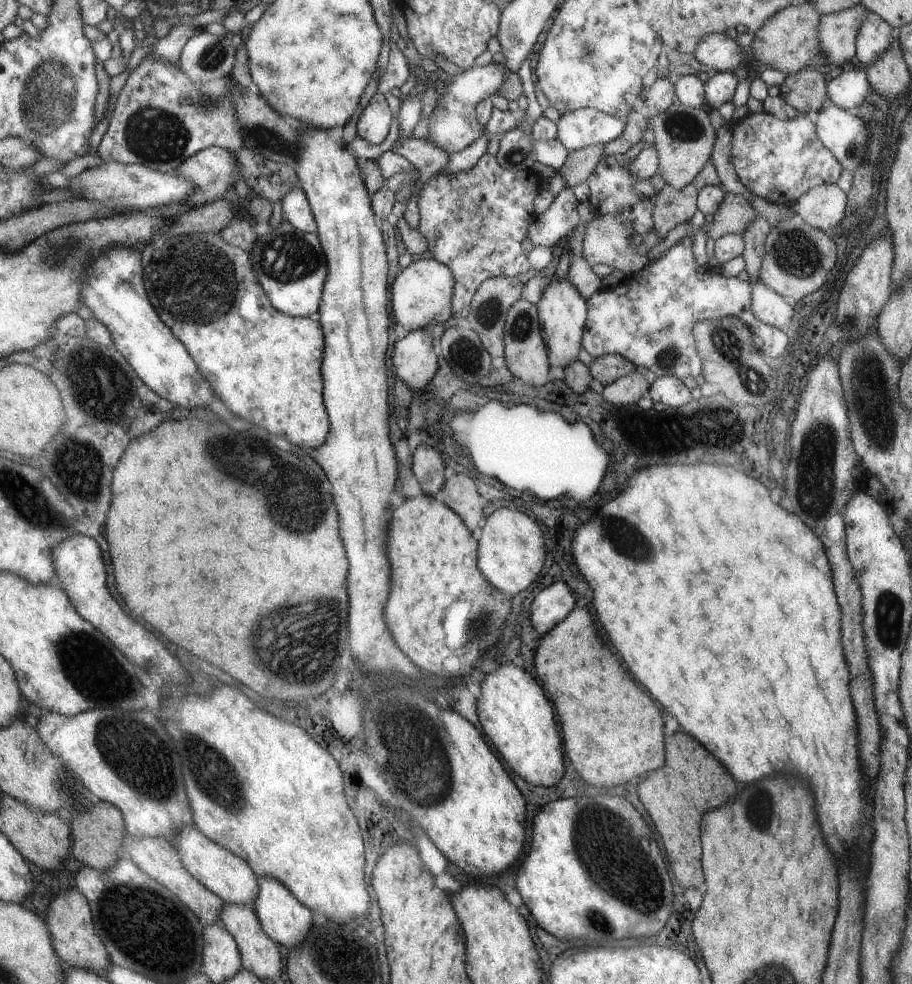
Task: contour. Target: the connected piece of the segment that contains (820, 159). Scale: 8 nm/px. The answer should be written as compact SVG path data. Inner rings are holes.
M765 112L748 113L730 126L730 162L743 187L767 202L790 206L806 191L822 183L835 183L841 174L840 162L816 136L816 128L804 115L778 120Z

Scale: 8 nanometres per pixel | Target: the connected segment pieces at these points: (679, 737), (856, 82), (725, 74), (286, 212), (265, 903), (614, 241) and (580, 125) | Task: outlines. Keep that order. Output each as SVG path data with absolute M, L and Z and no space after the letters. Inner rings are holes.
M677 730L677 734L665 736L665 764L663 767L646 772L636 786L641 800L655 830L659 832L673 878L683 888L693 888L703 882L701 874L700 820L711 806L725 804L737 788L733 776L711 756L697 740ZM717 800L717 802L713 802ZM721 800L721 802L719 802Z
M847 68L845 72L841 70L838 76L835 75L829 80L828 98L838 108L854 110L865 100L869 87L866 72Z
M735 70L711 72L710 78L704 83L705 105L717 109L722 104L731 102L740 79L741 74Z
M299 188L291 189L281 199L282 218L293 228L306 233L315 233L316 224L305 193Z
M269 876L258 877L260 884L260 894L257 895L256 902L252 904L251 909L254 911L263 932L276 940L286 949L295 948L303 943L305 936L311 930L311 909L303 906L292 892L288 892L284 884L275 878Z
M594 214L591 220L585 224L583 246L581 246L583 258L590 265L605 264L612 270L623 272L625 275L635 275L650 261L646 255L637 254L636 247L631 245L631 236L633 236L633 230L627 224L617 222L616 217L612 217L611 214Z
M591 108L578 109L560 116L556 124L556 140L567 150L601 145L614 140L624 128L623 119Z

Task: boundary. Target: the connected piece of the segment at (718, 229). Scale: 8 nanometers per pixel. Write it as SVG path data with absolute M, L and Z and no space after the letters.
M724 193L706 236L715 240L729 233L741 234L754 219L755 210L743 195Z

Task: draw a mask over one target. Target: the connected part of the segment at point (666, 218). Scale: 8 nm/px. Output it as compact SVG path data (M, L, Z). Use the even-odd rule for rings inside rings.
M692 182L680 189L669 184L656 195L656 206L652 211L652 230L657 239L663 240L667 232L681 222L688 222L695 212L696 185Z

